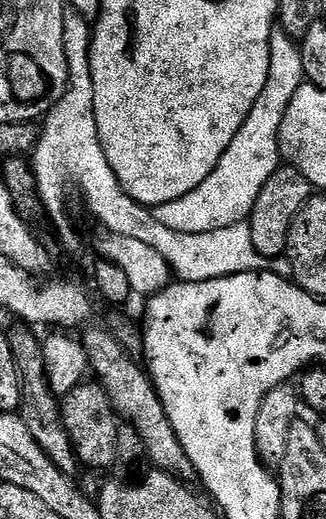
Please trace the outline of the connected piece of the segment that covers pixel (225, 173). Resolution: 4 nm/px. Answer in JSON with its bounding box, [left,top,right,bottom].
[154,30,305,233]

